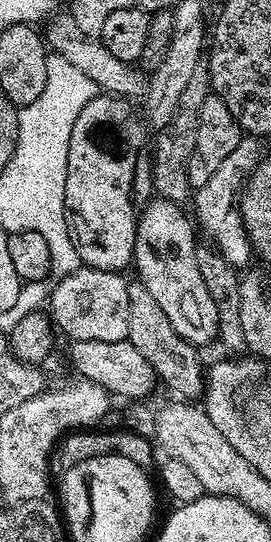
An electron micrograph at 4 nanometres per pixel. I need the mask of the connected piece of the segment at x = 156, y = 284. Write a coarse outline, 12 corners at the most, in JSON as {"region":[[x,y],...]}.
{"region":[[173,199],[138,215],[132,267],[172,329],[202,349],[218,310],[195,224]]}

